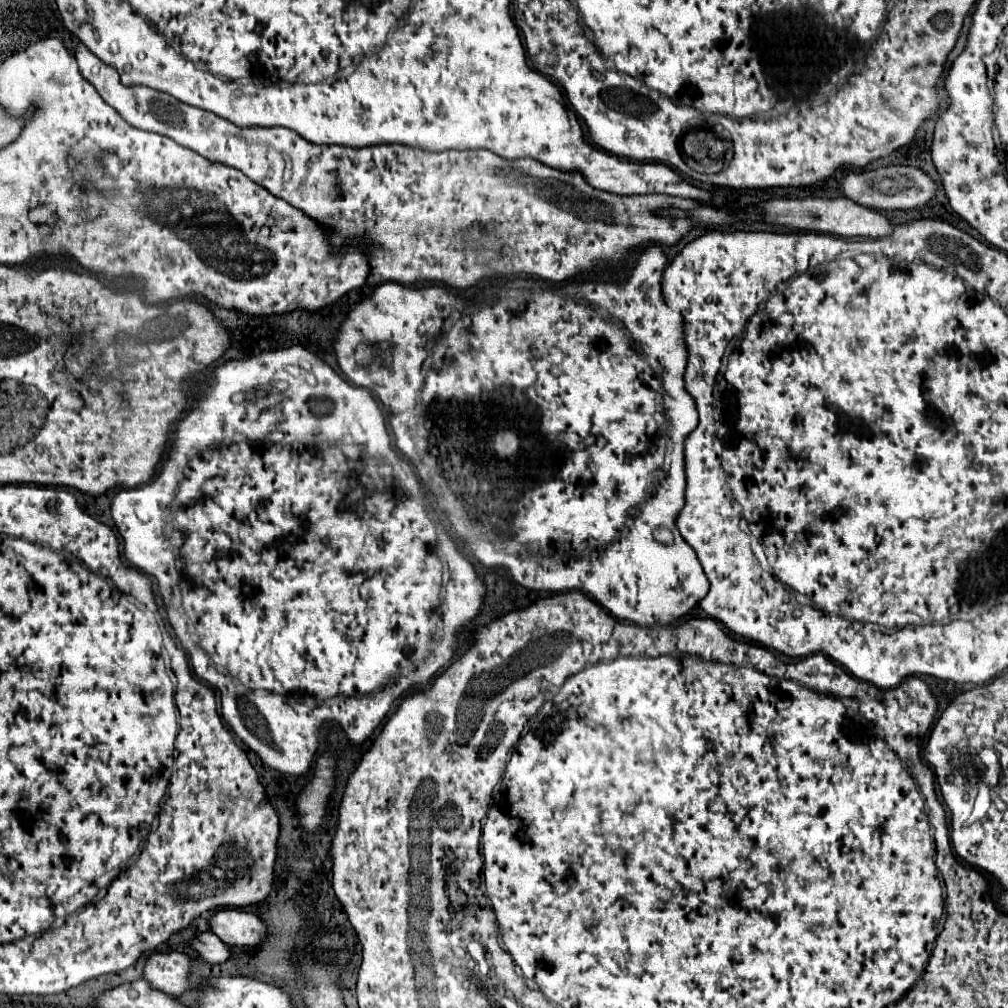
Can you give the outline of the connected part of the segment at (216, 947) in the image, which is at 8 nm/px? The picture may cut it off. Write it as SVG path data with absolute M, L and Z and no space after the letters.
M206 931L206 933L200 933L192 939L190 943L192 951L198 955L198 959L210 963L210 965L216 965L216 963L224 963L230 953L228 953L228 945L224 945L214 933Z

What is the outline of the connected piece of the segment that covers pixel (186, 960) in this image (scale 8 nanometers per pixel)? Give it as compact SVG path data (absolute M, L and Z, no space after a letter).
M152 953L144 965L144 979L152 989L168 995L182 995L190 987L190 963L192 959L184 953Z

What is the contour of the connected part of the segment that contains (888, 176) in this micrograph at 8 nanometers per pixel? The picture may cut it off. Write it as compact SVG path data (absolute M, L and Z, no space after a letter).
M878 167L874 171L862 173L846 173L840 181L840 191L854 203L876 211L892 211L892 209L912 209L930 201L936 193L936 183L918 167Z

